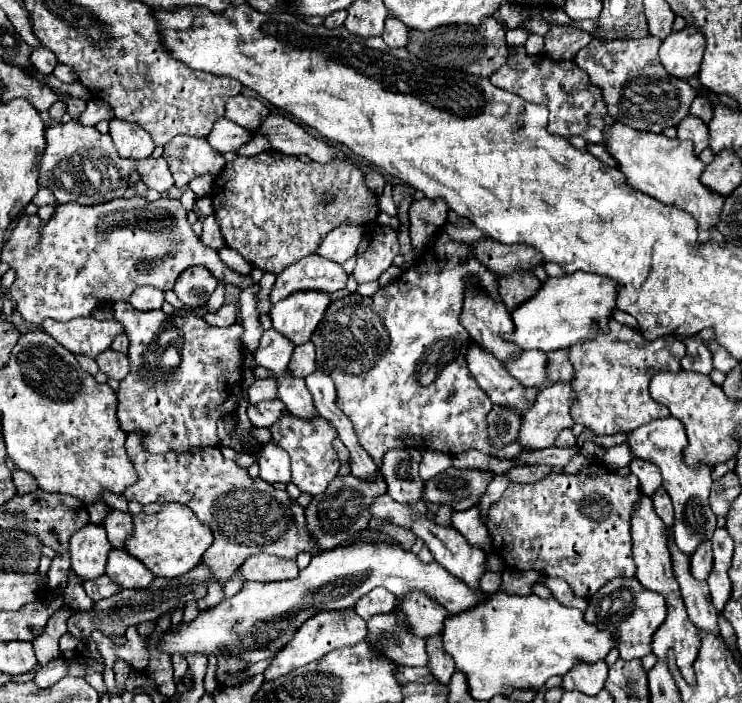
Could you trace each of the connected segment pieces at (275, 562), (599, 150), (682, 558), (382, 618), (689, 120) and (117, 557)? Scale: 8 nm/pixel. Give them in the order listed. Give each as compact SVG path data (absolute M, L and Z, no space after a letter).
M256 554L240 566L240 572L242 572L244 580L276 582L276 580L296 578L298 566L296 566L294 560L276 558L276 556L270 556L270 554Z
M588 144L588 152L592 152L598 160L602 160L604 164L610 164L610 166L616 166L616 162L610 158L608 150L602 146L602 144Z
M670 536L670 554L672 554L672 568L674 568L674 574L676 574L676 580L678 580L678 586L680 586L690 620L698 628L718 634L716 608L710 602L708 586L706 586L706 582L700 582L692 576L690 558L686 554L680 554L680 550L676 550L672 536Z
M396 608L390 614L376 614L368 620L368 642L400 666L426 666L426 644L404 624L404 614Z
M688 114L688 116L676 126L676 130L678 130L678 138L680 138L680 140L690 140L690 142L694 142L694 154L700 154L700 152L708 146L708 126L706 126L700 118Z
M110 550L108 564L106 564L106 574L112 578L112 582L120 584L122 588L128 590L148 590L152 586L154 574L136 558L132 558L124 550Z

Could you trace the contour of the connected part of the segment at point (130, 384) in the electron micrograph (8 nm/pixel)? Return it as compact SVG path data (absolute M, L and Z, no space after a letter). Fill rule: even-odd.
M118 302L112 308L114 308L114 318L124 326L124 330L126 330L126 334L130 338L130 350L128 350L128 356L130 356L130 374L120 382L120 388L116 392L116 396L118 396L118 422L120 422L120 428L124 432L142 430L148 436L146 438L146 448L148 448L148 452L154 452L154 454L164 454L168 450L186 452L190 448L216 446L218 444L218 434L216 434L216 422L218 422L218 418L232 416L236 412L240 396L242 396L242 352L244 352L244 346L242 346L242 326L234 324L234 326L228 326L228 328L214 328L214 326L208 326L202 318L192 316L192 314L186 314L186 316L182 316L182 314L166 316L162 310L140 312L130 302Z

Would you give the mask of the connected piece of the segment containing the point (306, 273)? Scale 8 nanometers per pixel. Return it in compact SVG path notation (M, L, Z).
M312 254L308 258L302 258L300 262L294 262L292 266L288 266L288 270L276 276L268 302L276 304L290 294L304 290L320 290L332 294L346 288L346 278L348 276L340 264Z

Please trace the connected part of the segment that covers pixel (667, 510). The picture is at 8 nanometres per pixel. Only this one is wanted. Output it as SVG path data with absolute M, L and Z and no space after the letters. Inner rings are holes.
M658 488L656 494L652 496L652 500L654 500L654 510L656 510L656 514L662 518L664 526L670 528L672 522L674 522L674 512L672 512L672 502L670 502L666 490L664 490L664 488Z

